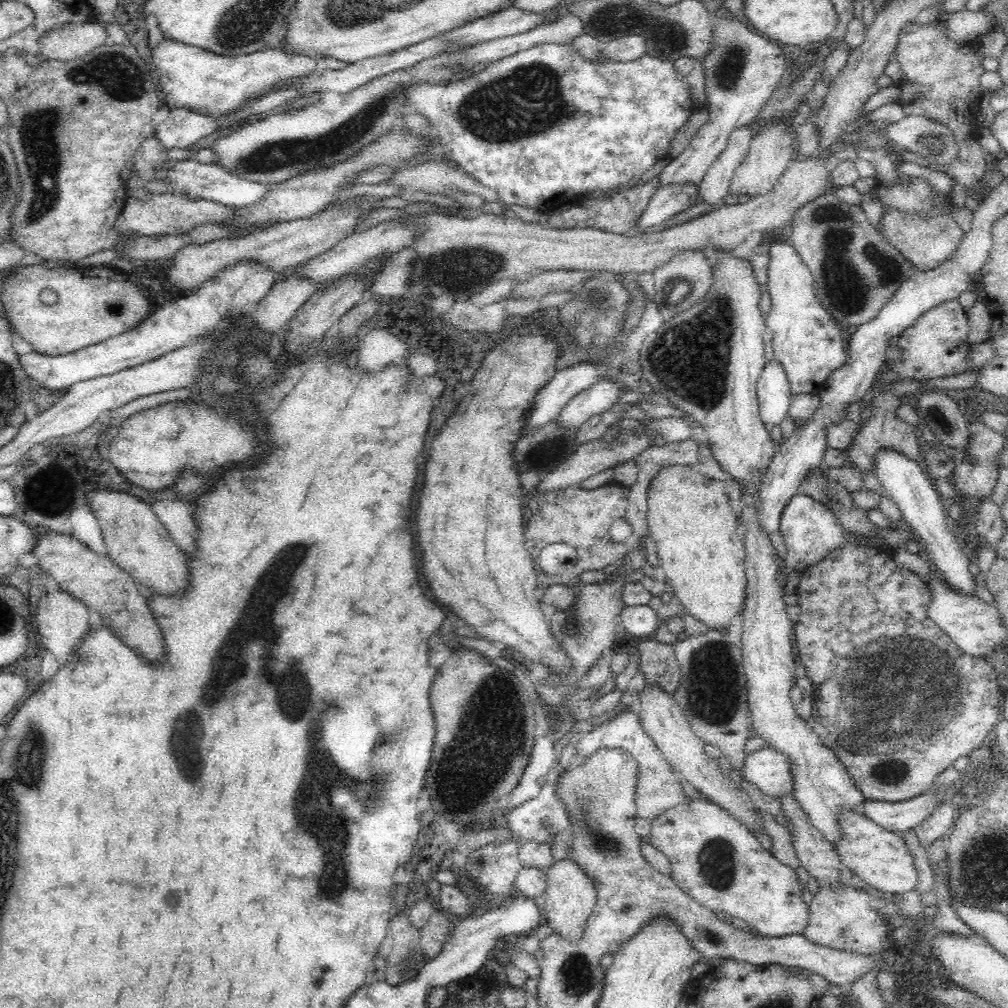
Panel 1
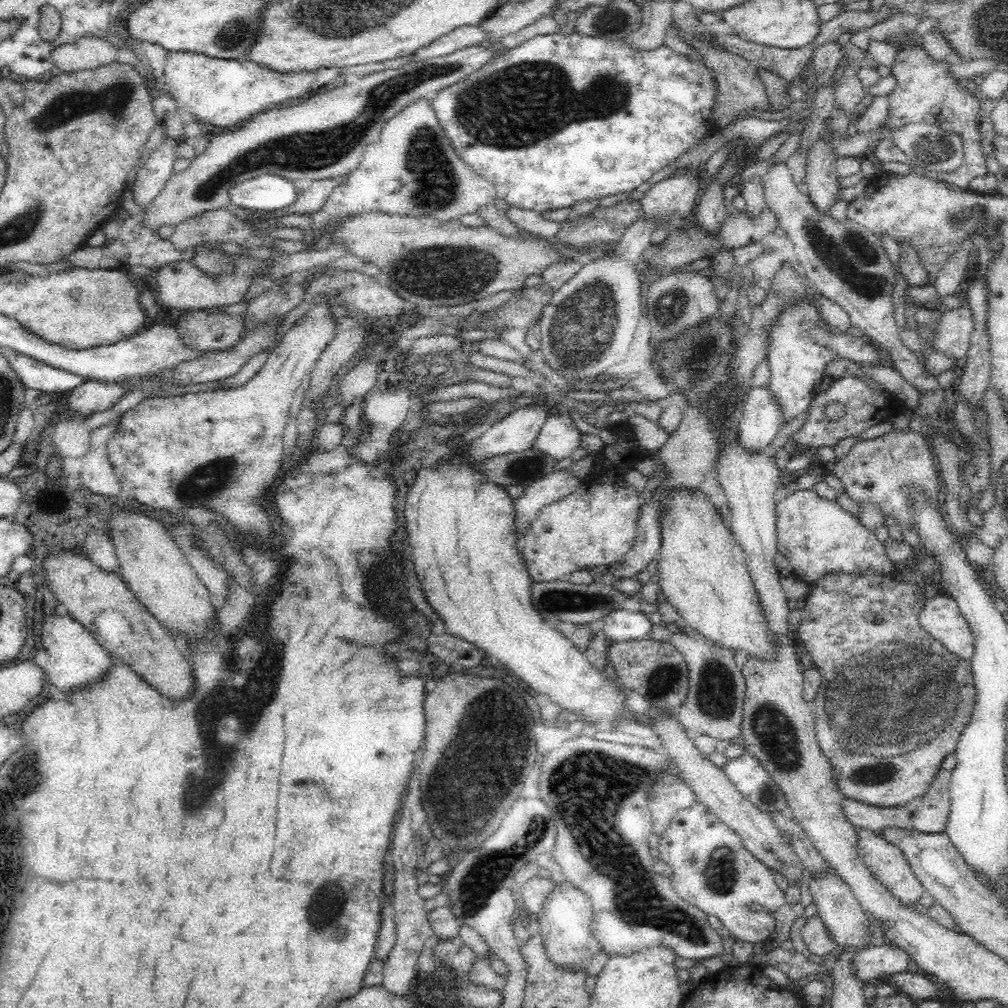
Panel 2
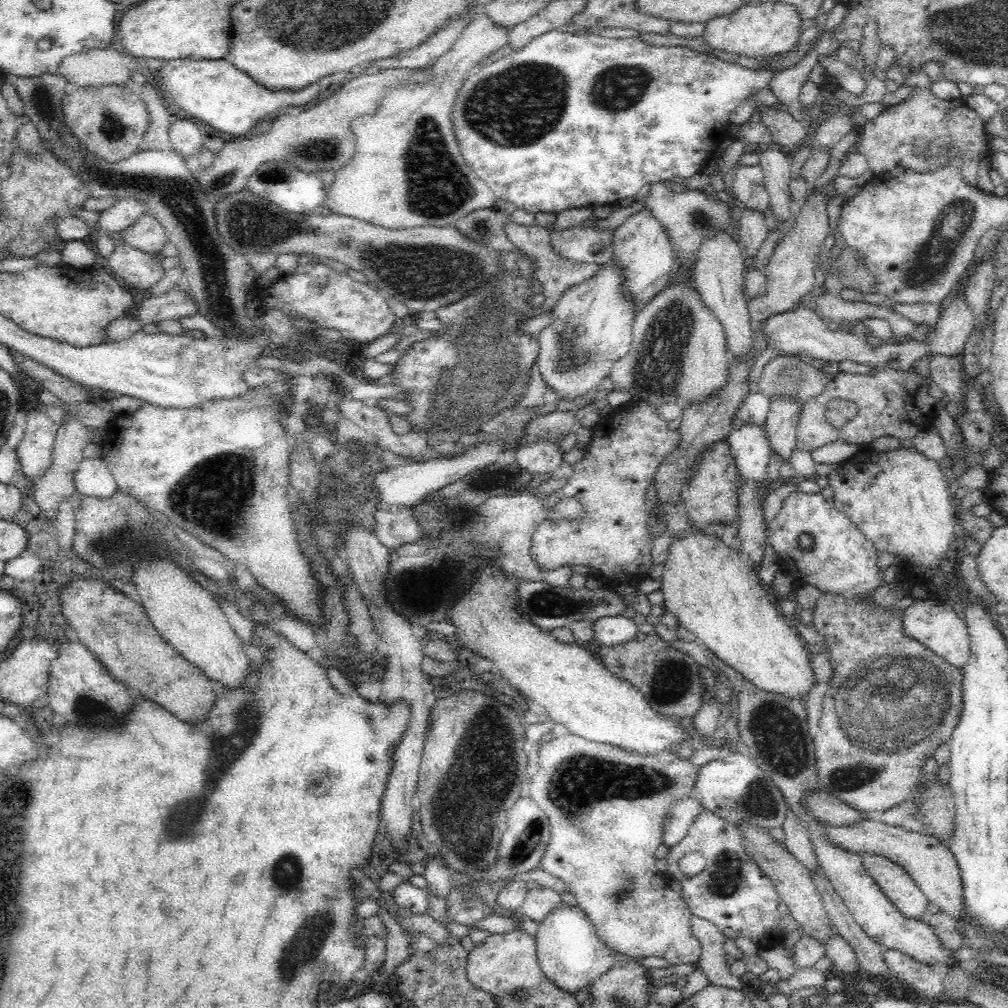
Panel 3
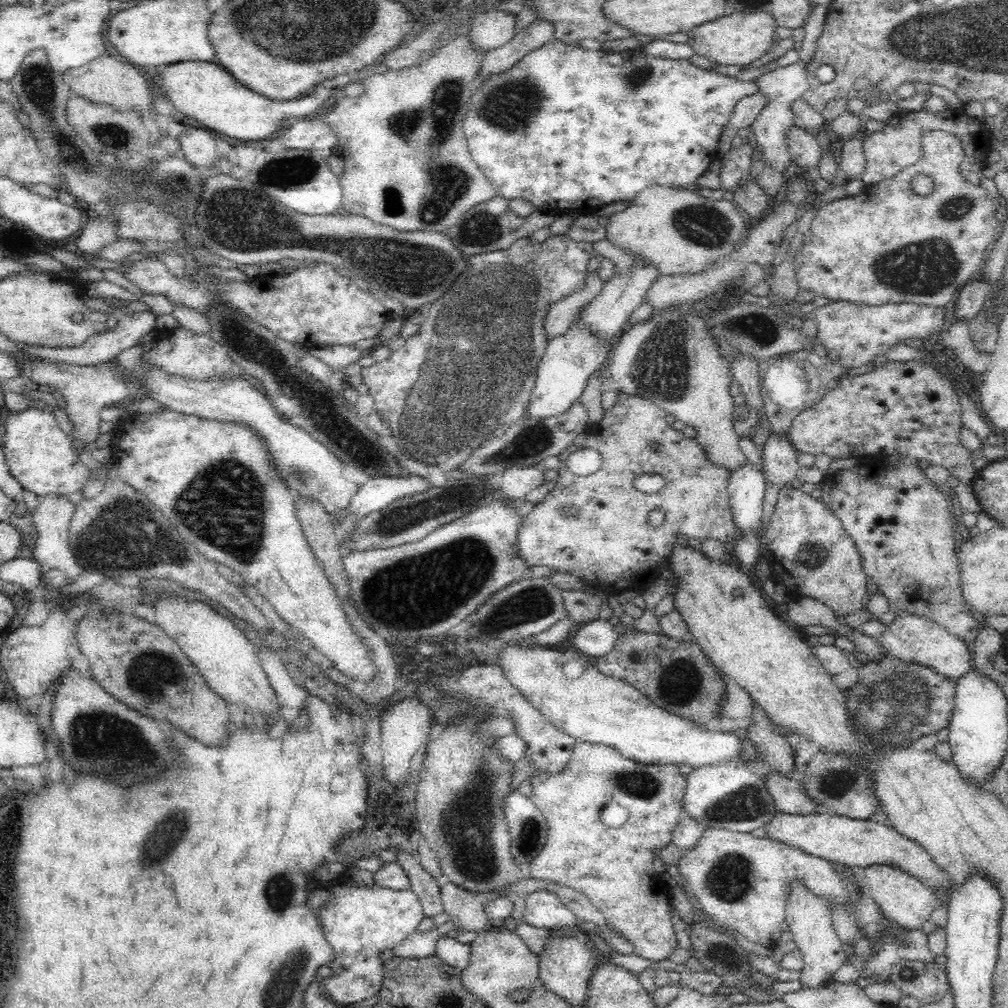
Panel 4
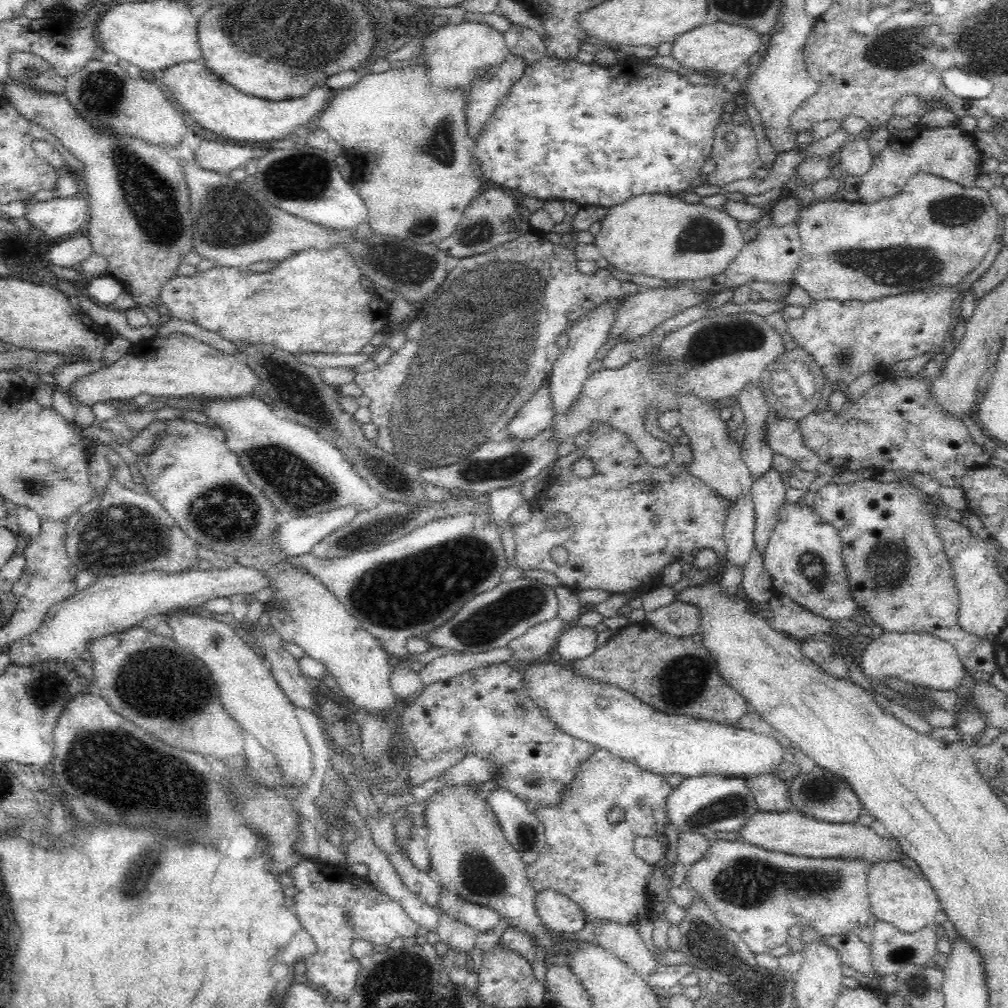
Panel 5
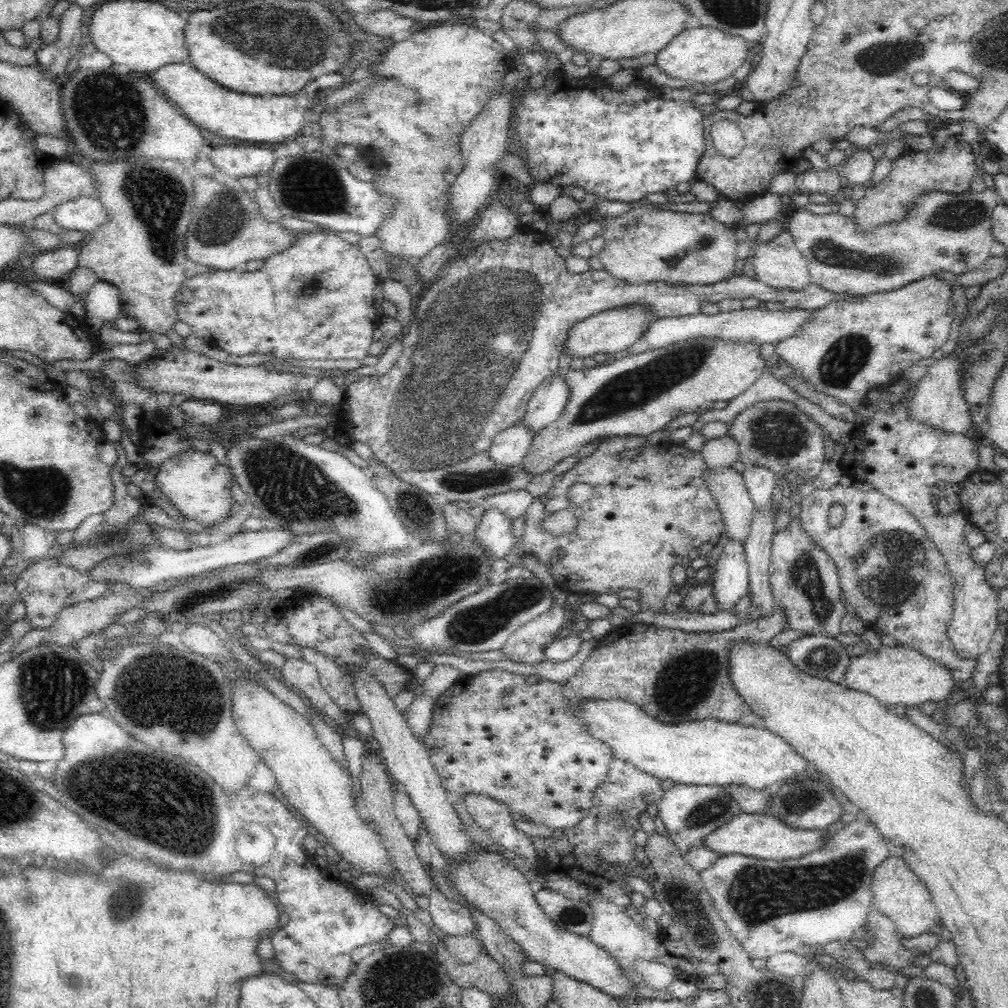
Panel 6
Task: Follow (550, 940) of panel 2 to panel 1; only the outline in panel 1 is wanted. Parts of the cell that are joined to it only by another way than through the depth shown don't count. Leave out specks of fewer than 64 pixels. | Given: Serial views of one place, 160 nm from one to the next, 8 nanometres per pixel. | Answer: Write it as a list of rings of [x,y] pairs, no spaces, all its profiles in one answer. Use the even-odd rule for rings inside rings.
[[[570,859],[556,862],[546,872],[547,887],[540,904],[543,922],[551,928],[551,935],[568,941],[580,941],[584,938],[588,917],[597,901],[596,887]]]

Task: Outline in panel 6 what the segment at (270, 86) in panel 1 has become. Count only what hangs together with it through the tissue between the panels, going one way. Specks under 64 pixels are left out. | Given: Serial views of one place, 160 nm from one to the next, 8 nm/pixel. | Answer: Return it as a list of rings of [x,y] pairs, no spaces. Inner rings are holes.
[[[190,62],[160,66],[146,77],[154,80],[155,88],[168,100],[172,100],[194,124],[222,138],[236,138],[246,142],[282,142],[294,137],[306,125],[304,118],[307,111],[317,101],[302,91],[296,94],[254,95],[228,90],[202,74]]]

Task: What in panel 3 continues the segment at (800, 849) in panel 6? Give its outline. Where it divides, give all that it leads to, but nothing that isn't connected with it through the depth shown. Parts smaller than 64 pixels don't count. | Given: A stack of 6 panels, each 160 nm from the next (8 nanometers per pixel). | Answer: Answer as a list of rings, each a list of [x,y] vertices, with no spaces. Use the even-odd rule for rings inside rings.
[[[866,818],[854,822],[851,826],[834,826],[830,824],[821,824],[825,826],[825,838],[828,843],[836,845],[837,848],[848,852],[849,854],[856,854],[861,858],[864,856],[880,856],[881,858],[888,858],[890,862],[894,862],[897,866],[904,868],[918,888],[926,895],[929,902],[937,904],[942,913],[949,914],[958,919],[960,914],[964,914],[964,901],[962,901],[962,881],[960,880],[960,870],[957,866],[957,861],[944,843],[940,843],[938,839],[933,836],[927,836],[921,832],[906,831],[900,827],[887,826],[881,821],[872,822]]]

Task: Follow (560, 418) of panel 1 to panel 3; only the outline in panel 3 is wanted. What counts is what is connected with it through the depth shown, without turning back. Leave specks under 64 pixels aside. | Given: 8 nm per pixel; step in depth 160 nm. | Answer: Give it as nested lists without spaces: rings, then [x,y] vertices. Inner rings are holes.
[[[536,442],[515,450],[516,465],[532,478],[535,475],[551,473],[562,464],[562,454],[558,450],[558,443]]]

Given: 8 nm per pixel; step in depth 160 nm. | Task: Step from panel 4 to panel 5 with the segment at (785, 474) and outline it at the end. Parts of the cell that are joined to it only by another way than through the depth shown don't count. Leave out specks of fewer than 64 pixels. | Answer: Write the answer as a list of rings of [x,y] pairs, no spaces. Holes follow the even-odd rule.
[[[770,467],[752,483],[750,494],[754,505],[752,540],[754,549],[758,549],[762,558],[779,521],[779,510],[785,501],[785,492],[782,475],[774,467]]]

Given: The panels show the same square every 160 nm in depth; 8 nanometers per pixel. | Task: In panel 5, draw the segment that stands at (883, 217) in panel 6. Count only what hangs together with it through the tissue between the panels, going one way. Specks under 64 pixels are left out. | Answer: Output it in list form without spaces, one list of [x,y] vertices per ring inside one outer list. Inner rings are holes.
[[[916,125],[908,130],[898,131],[890,136],[888,147],[880,152],[872,151],[873,163],[870,170],[860,177],[856,187],[858,200],[870,204],[900,194],[910,177],[922,174],[934,175],[960,186],[974,187],[974,180],[981,172],[983,152],[972,140],[971,133],[964,132],[957,125],[930,128]]]

